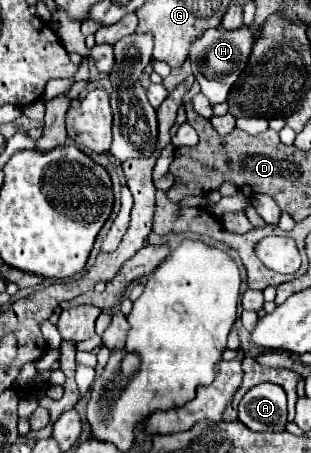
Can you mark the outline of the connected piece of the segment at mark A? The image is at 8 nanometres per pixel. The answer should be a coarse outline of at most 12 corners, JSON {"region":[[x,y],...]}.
{"region":[[258,384],[238,406],[254,432],[282,432],[286,392]]}

